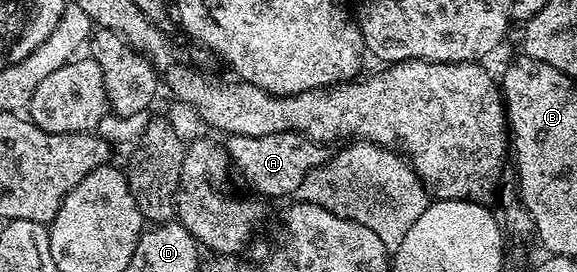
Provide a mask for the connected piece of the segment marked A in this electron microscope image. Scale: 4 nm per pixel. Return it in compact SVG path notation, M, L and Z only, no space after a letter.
M294 130L277 132L269 136L232 134L226 141L225 149L234 173L236 170L256 190L252 191L264 199L283 198L286 194L294 195L301 180L305 180L305 176L309 176L313 168L323 165L329 157L326 145L315 142L304 134L297 134Z

